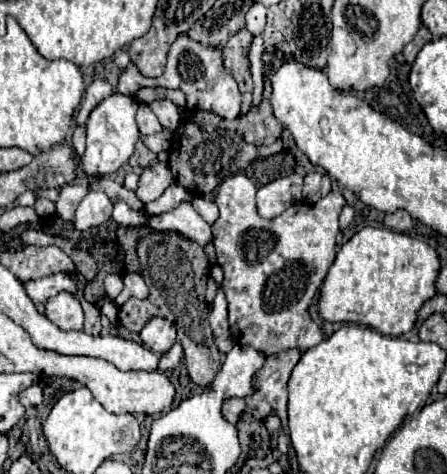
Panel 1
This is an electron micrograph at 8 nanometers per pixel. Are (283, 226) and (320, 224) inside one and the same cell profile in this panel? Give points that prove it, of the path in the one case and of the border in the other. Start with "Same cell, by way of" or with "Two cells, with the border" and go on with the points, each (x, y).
Same cell, by way of (296, 227)

